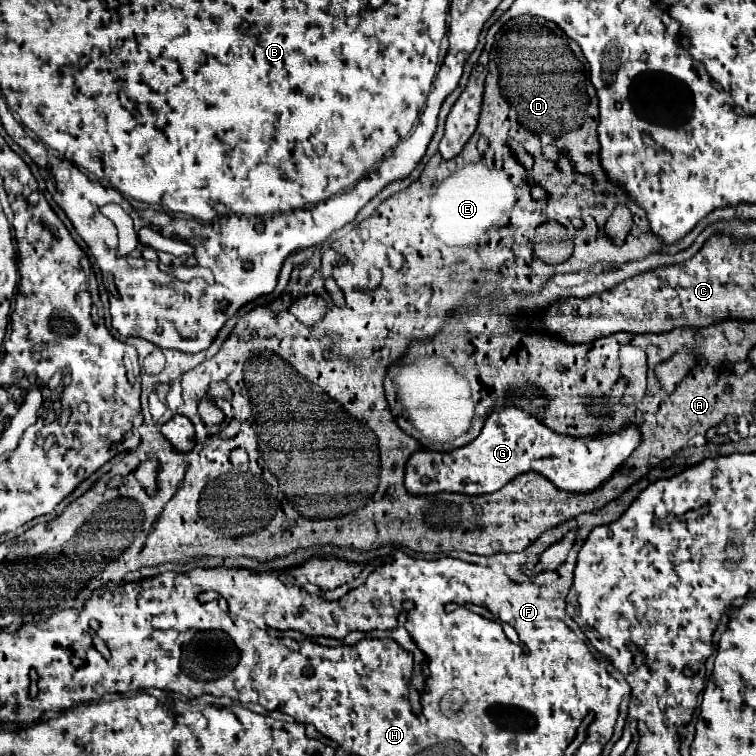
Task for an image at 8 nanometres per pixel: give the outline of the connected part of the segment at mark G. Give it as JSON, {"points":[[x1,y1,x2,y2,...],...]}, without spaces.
{"points":[[506,406,494,410,478,438,464,448,456,448,452,452,416,450,406,462,404,486,410,494,434,494,444,490,478,496,500,490,518,474,538,472,550,478,550,482,560,490,590,492,602,486,638,444,640,430,636,426,626,426,618,434,598,438,570,438,552,432,522,408]]}

